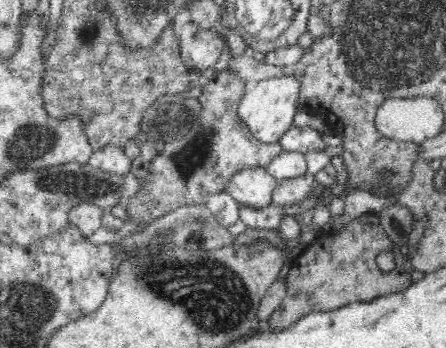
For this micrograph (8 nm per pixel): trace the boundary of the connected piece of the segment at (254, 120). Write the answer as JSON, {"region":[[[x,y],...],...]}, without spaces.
{"region":[[[292,75],[271,76],[261,79],[252,88],[247,89],[238,104],[238,122],[247,128],[255,139],[267,144],[274,144],[288,132],[293,116],[303,107],[298,102],[299,82]]]}

